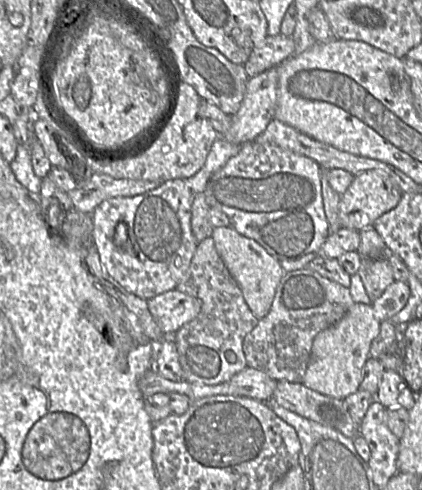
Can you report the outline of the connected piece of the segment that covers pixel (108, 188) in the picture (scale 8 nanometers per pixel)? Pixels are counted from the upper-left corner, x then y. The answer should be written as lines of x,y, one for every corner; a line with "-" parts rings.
93,173
86,182
67,193
75,210
92,214
106,199
144,194
160,185
152,181
116,179
103,173

